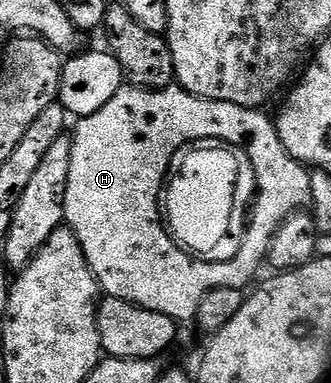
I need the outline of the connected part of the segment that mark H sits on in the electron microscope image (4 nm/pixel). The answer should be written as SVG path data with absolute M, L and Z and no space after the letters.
M173 84L167 86L164 90L139 90L136 86L128 86L121 88L109 102L102 104L102 108L98 108L98 112L93 114L85 114L79 119L81 121L76 126L76 131L70 134L72 139L72 147L70 148L70 174L66 180L66 200L64 201L64 221L67 229L72 230L74 236L78 238L78 244L82 248L82 252L86 256L86 260L90 264L90 268L94 272L96 281L100 283L100 289L109 298L117 298L118 300L126 300L133 302L136 306L141 306L147 310L154 312L162 312L162 316L170 316L177 324L184 324L184 322L191 323L196 316L196 309L198 304L202 304L202 296L206 296L206 292L210 292L214 288L234 288L240 290L244 285L251 280L256 274L256 269L261 265L265 265L268 256L268 244L276 229L280 227L281 223L285 222L291 214L303 211L305 207L311 203L311 173L301 163L295 162L290 156L290 152L286 152L286 148L282 144L282 140L276 131L276 123L271 117L267 118L264 115L263 109L257 108L251 110L245 106L238 104L226 104L218 100L206 100L194 96L190 92L181 90L179 85Z

